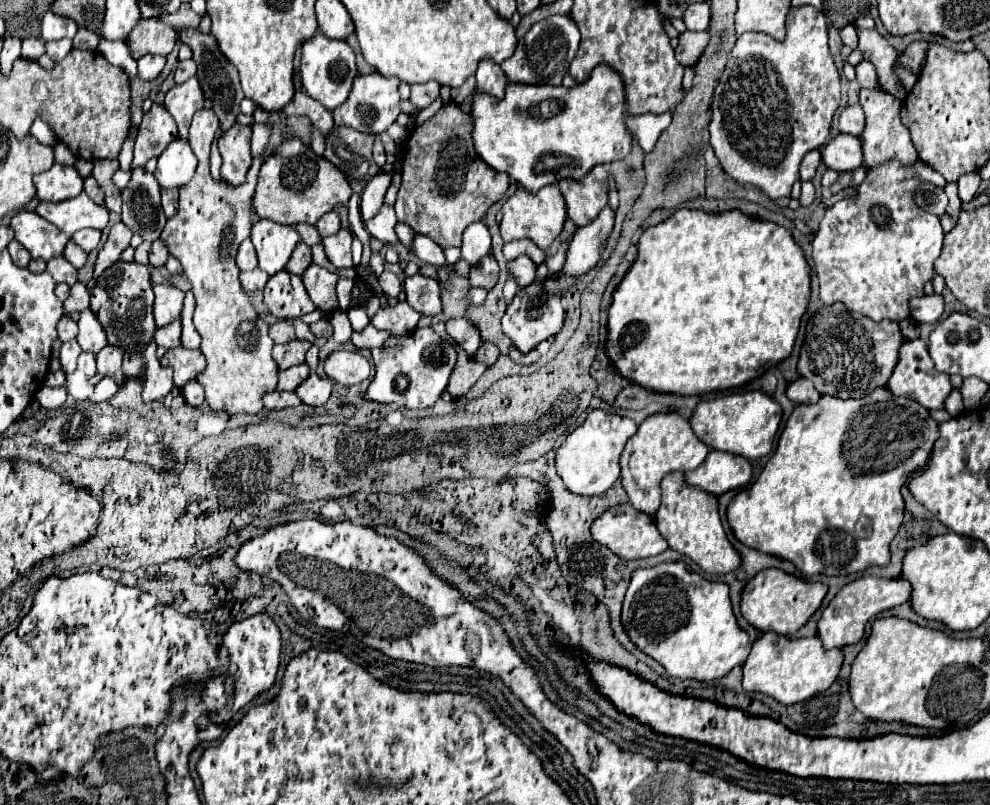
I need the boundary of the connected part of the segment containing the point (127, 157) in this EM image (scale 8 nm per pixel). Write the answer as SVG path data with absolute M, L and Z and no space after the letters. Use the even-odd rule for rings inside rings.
M133 125L133 127L129 129L129 133L127 133L127 141L123 143L123 149L121 149L121 153L119 153L119 165L121 165L121 169L131 169L135 135L137 135L137 125Z

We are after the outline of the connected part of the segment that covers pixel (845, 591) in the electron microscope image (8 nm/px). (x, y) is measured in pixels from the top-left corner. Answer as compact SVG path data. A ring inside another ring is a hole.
M861 577L857 581L851 581L831 599L827 609L821 613L817 637L821 639L825 649L833 649L833 647L841 649L845 645L853 645L863 637L865 625L869 619L873 619L877 613L881 613L885 609L893 609L893 607L909 601L909 597L911 597L911 585L901 577L897 577L897 579Z

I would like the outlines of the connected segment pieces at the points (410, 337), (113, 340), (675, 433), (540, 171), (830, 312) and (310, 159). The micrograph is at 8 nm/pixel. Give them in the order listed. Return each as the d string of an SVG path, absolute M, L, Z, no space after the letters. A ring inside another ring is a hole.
M431 327L413 329L407 335L401 337L389 337L383 347L371 349L373 365L375 365L375 377L367 391L363 393L365 401L375 403L397 403L405 409L425 409L431 407L441 393L447 389L449 377L457 363L457 343L453 339L445 337L445 349L443 349L443 337L435 333ZM399 375L405 375L409 379L409 387L405 391L399 391L395 385L395 379Z
M117 261L97 279L91 291L91 309L107 331L107 343L119 345L125 353L143 353L145 345L153 339L157 325L153 321L153 289L149 267L139 263Z
M669 411L649 415L639 425L637 433L627 441L619 459L621 481L629 495L629 503L647 515L655 515L661 503L661 479L673 471L687 473L697 469L705 461L707 453L709 447L695 437L689 421L683 419L679 413Z
M605 65L595 67L591 77L575 87L509 83L503 99L477 91L471 103L471 117L473 145L481 159L495 171L507 173L529 193L537 193L541 187L559 183L561 179L583 179L595 165L625 159L631 151L631 133L625 127L625 87L621 77Z
M843 303L821 307L805 327L805 339L797 371L811 379L823 395L853 395L863 397L877 387L887 385L893 367L899 359L903 335L893 321L873 321L861 313L851 313Z
M287 135L275 153L263 163L251 207L257 217L273 219L277 223L315 225L323 213L333 211L337 205L347 205L351 195L353 191L349 181L341 175L339 167L333 167L333 163L329 163L323 155L313 153L313 149L299 137Z

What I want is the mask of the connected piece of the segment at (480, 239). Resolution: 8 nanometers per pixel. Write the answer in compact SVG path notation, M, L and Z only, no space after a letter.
M483 221L469 225L463 233L463 245L461 245L463 259L469 265L477 263L481 257L489 253L489 249L491 249L491 235L489 235L487 225Z

